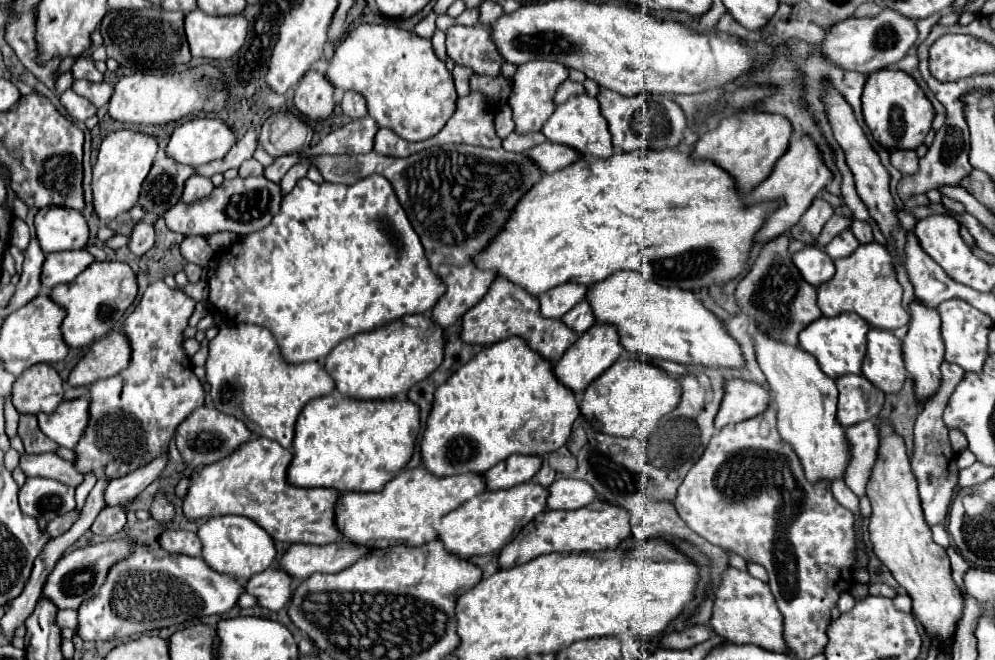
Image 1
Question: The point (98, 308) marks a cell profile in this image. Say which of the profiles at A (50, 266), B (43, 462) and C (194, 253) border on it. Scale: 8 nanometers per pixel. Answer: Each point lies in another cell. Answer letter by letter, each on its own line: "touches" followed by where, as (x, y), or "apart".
A: touches (74, 278)
B: apart
C: apart

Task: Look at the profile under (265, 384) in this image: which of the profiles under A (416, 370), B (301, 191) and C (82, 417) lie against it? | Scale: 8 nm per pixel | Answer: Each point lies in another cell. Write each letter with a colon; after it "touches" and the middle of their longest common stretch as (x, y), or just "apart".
A: touches (329, 374)
B: touches (275, 340)
C: apart

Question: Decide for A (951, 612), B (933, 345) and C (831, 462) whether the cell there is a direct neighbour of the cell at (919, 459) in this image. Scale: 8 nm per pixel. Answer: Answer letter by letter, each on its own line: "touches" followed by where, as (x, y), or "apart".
A: touches (918, 492)
B: touches (938, 386)
C: apart

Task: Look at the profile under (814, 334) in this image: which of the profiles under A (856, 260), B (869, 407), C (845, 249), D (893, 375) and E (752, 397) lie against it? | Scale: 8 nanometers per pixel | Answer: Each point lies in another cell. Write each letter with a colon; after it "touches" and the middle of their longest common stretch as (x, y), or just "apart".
A: touches (853, 312)
B: touches (848, 374)
C: apart
D: touches (865, 351)
E: apart

